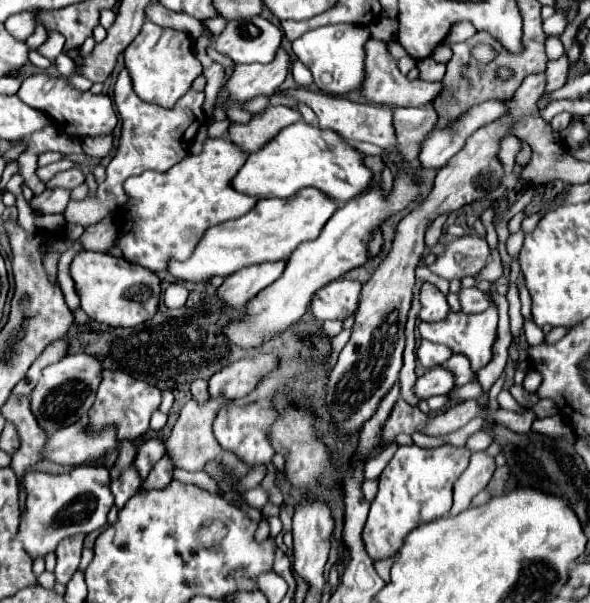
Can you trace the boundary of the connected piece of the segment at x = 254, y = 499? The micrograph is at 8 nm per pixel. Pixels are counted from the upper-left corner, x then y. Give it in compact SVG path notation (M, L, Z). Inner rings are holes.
M253 488L253 490L247 490L241 494L243 502L247 502L249 506L261 510L265 504L267 504L267 492L263 492L261 488Z

